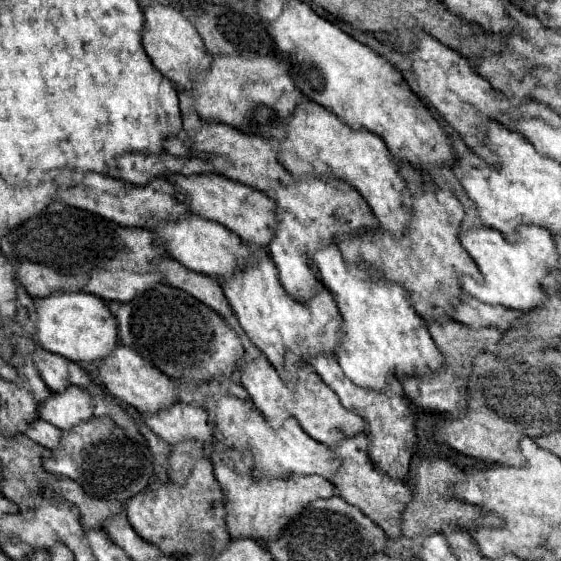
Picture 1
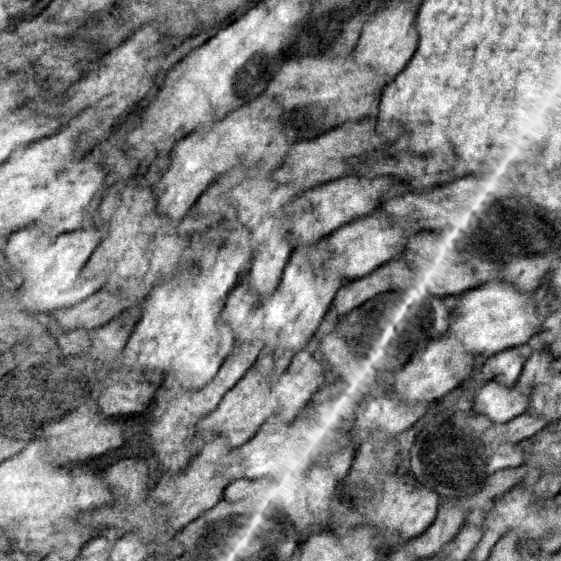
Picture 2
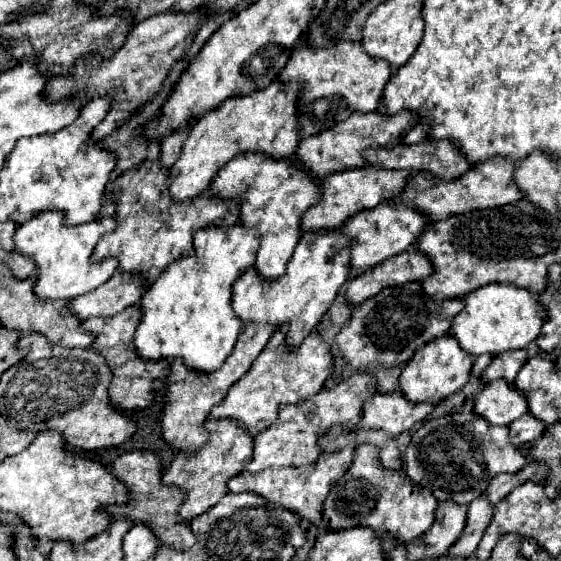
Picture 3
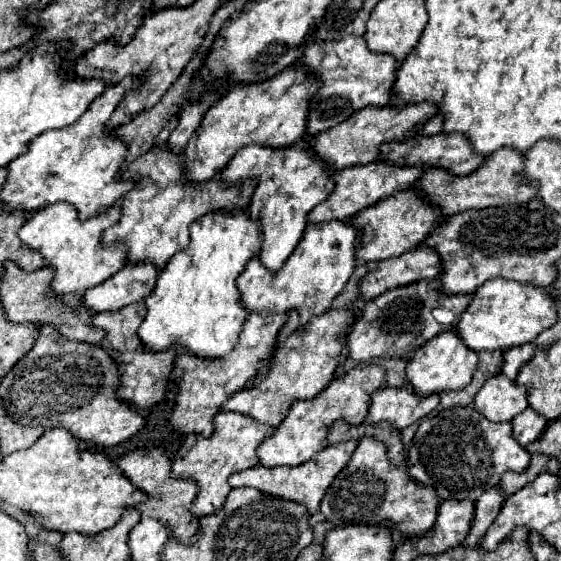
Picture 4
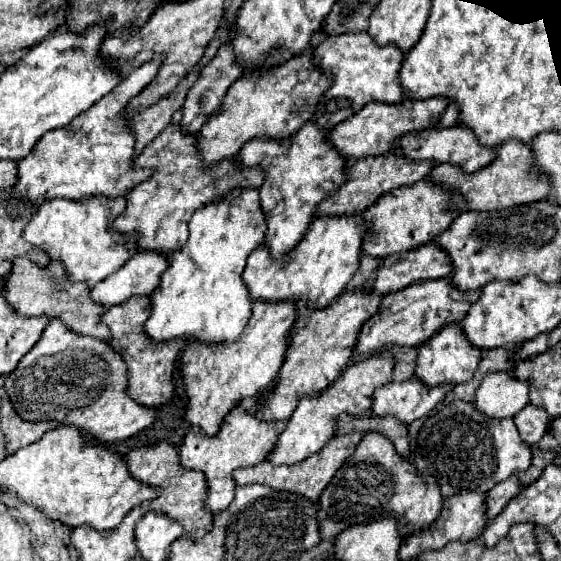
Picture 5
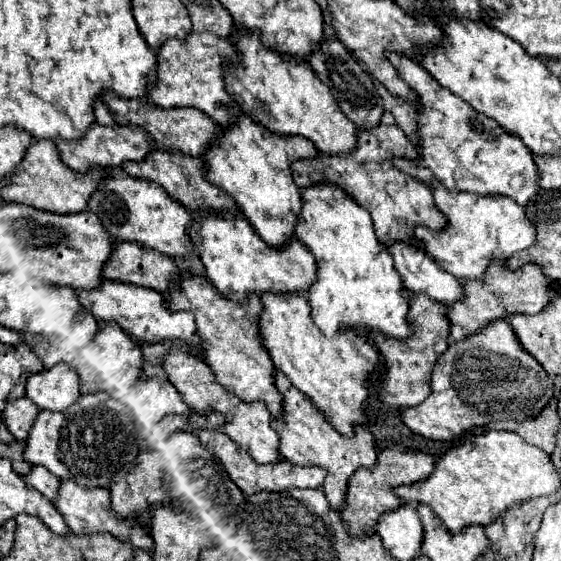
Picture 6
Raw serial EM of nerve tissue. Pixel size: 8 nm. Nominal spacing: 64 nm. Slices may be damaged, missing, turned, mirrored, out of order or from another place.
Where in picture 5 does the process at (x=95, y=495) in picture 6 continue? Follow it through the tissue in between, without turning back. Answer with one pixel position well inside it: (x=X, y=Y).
(x=462, y=519)

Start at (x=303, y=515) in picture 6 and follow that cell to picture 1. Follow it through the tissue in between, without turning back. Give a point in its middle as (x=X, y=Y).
(x=333, y=556)

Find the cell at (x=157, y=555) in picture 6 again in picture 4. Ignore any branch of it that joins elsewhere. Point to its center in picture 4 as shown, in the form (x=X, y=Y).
(x=363, y=555)

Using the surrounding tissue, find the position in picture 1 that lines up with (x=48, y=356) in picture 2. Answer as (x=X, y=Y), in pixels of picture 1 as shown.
(x=509, y=351)

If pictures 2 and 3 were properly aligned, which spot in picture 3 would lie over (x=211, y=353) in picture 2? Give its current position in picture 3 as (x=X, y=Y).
(x=214, y=348)

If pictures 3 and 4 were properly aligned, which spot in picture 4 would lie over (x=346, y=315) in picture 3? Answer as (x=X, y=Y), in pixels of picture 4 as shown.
(x=346, y=315)

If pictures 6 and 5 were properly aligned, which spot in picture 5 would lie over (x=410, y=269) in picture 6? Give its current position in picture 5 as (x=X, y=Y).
(x=154, y=264)

